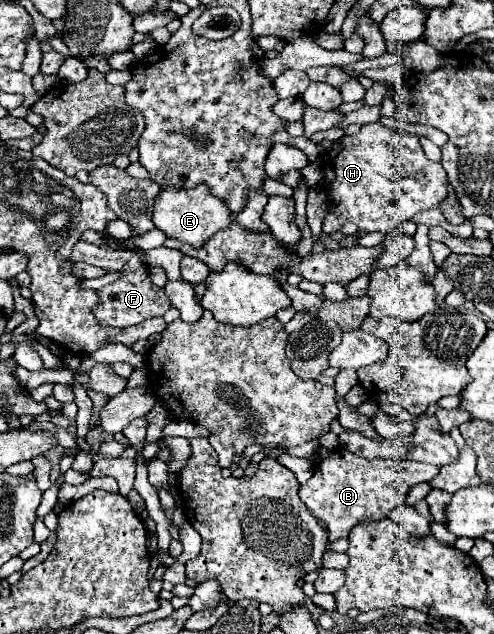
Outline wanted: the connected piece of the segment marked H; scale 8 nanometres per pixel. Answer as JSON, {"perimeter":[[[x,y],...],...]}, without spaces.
{"perimeter":[[[380,122],[362,126],[362,130],[360,130],[356,136],[342,136],[340,140],[336,140],[336,142],[334,142],[334,152],[330,152],[328,158],[330,158],[330,164],[324,168],[324,192],[328,194],[328,214],[326,214],[326,218],[324,218],[322,232],[330,238],[330,234],[340,232],[344,224],[352,222],[352,224],[356,224],[358,230],[362,230],[362,232],[382,232],[382,234],[384,234],[384,240],[382,240],[382,244],[384,244],[384,254],[380,254],[380,266],[376,266],[376,270],[380,270],[380,268],[390,268],[390,266],[396,266],[400,260],[406,260],[406,258],[412,254],[412,250],[414,250],[414,238],[400,234],[400,232],[398,232],[398,226],[400,226],[402,222],[406,222],[408,218],[416,216],[418,212],[426,212],[426,210],[432,210],[432,208],[440,208],[440,204],[446,200],[446,174],[444,174],[442,164],[440,164],[440,162],[432,162],[432,160],[428,160],[428,158],[424,156],[422,146],[420,146],[416,134],[404,134],[404,132],[398,132],[398,130],[390,128],[390,126],[382,126]]]}

